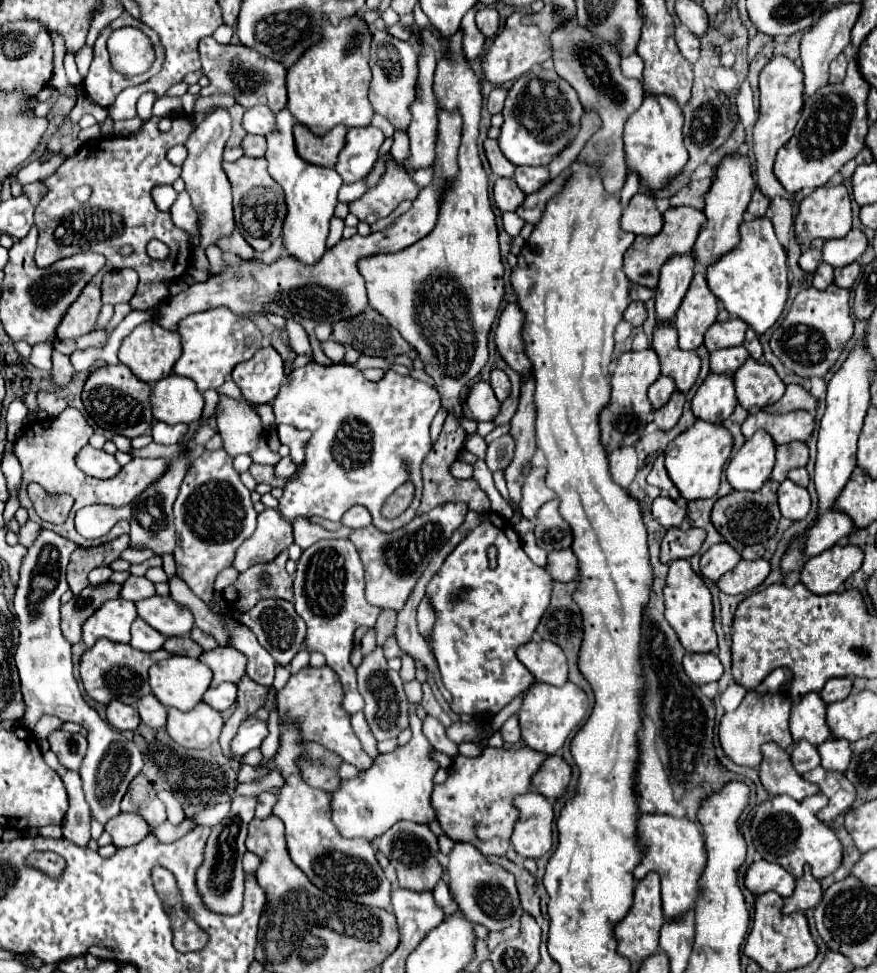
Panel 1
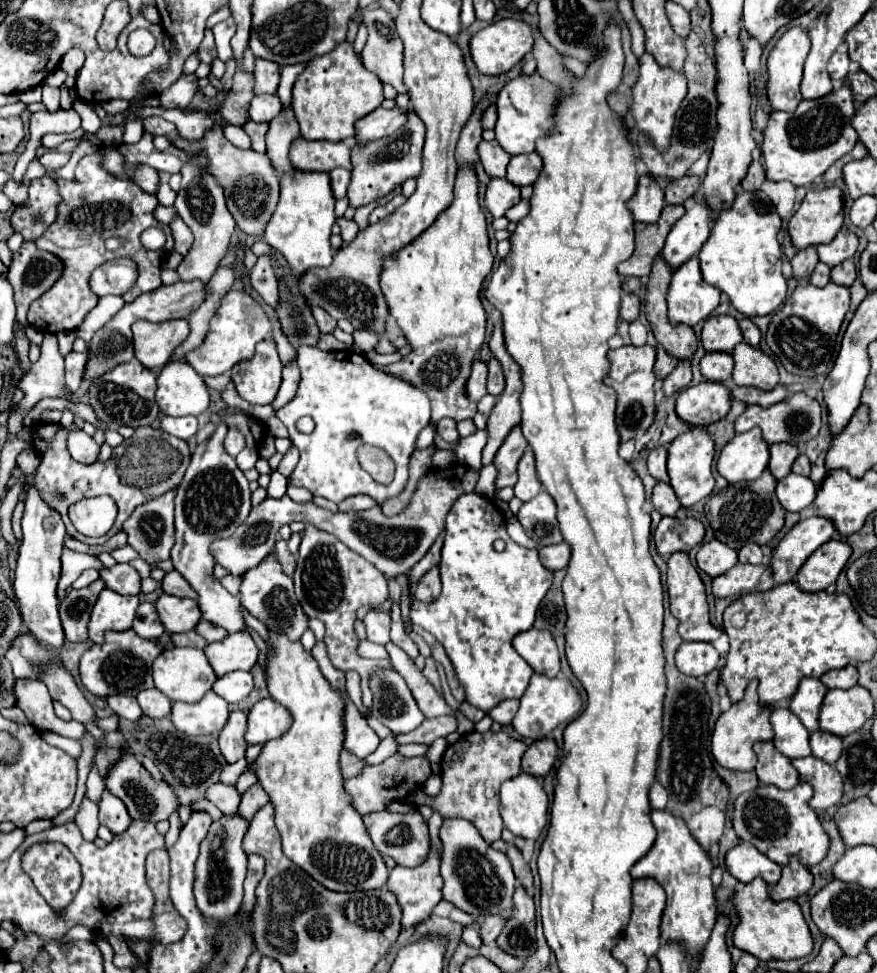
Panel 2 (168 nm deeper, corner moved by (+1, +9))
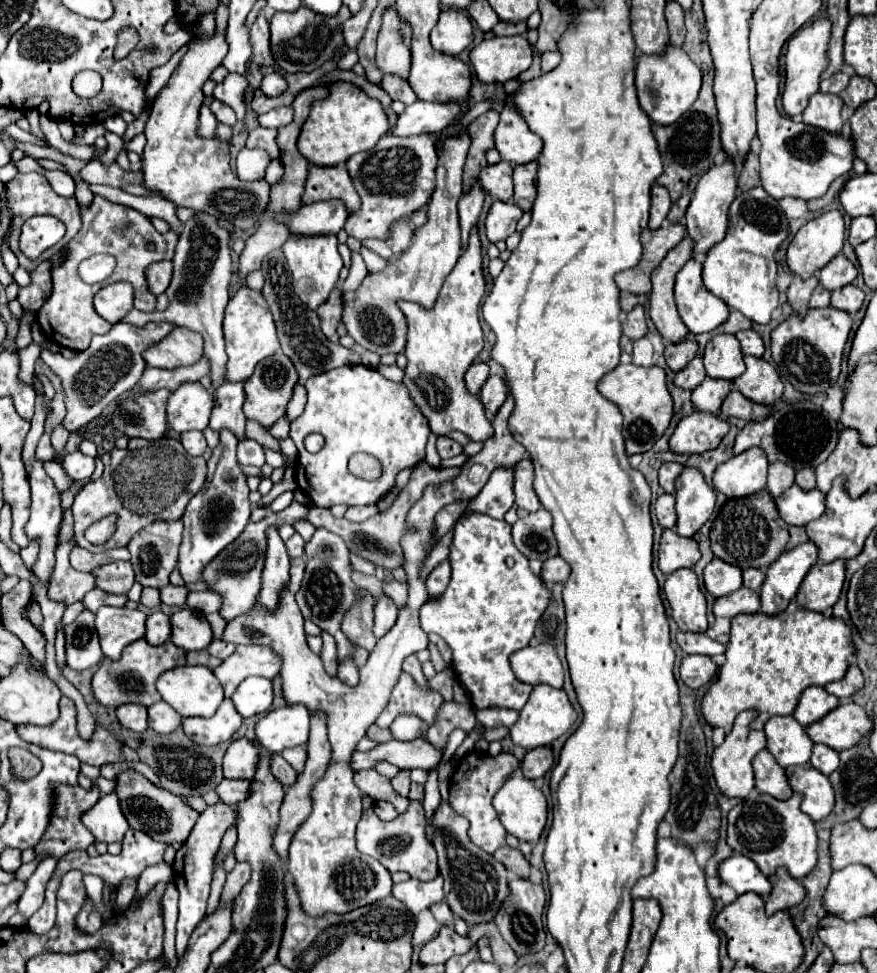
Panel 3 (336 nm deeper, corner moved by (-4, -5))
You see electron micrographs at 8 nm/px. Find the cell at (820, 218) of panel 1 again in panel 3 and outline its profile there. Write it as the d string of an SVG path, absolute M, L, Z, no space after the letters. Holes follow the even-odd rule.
M829 210L823 212L821 216L809 220L805 226L799 228L799 232L795 234L795 238L791 240L789 248L787 248L787 264L789 268L799 274L801 278L809 278L813 274L817 274L831 258L835 258L841 248L843 248L843 238L845 238L845 222L839 210Z

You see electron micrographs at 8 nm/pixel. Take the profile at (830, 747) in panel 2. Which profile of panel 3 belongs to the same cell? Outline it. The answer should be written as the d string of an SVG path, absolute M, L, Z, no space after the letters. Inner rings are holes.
M815 744L813 756L811 756L811 764L813 764L819 772L823 772L825 776L829 776L829 774L835 772L837 766L839 766L839 752L835 752L835 750L829 748L829 746Z

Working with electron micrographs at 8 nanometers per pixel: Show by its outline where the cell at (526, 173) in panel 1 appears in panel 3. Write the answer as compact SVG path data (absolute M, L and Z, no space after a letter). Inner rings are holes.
M529 162L523 166L515 166L513 172L513 180L515 180L515 196L513 202L521 208L521 210L531 210L535 196L537 196L537 188L535 188L535 180L537 180L537 162Z

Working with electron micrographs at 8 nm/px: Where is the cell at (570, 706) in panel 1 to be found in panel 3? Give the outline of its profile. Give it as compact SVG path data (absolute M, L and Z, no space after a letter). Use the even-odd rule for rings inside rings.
M541 684L541 686L533 686L533 692L531 692L527 704L523 706L523 710L519 712L519 720L511 728L509 736L517 746L523 746L525 750L531 750L537 746L549 746L561 734L569 732L571 726L575 724L575 720L577 720L577 712L571 706L565 690L557 690L557 688Z

